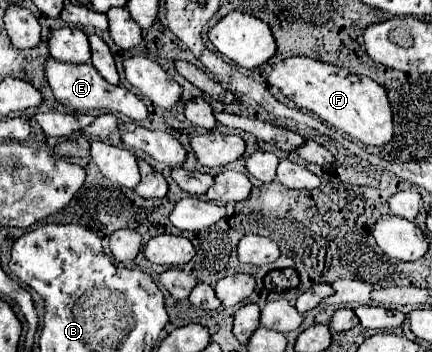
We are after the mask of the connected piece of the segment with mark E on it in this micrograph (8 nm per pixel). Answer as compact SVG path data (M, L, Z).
M49 57L45 63L45 77L47 77L47 83L49 83L55 99L59 103L63 103L65 107L69 107L71 111L119 113L133 121L143 121L147 117L147 107L135 93L131 93L129 89L125 89L121 85L107 83L91 63L63 63L63 61Z

